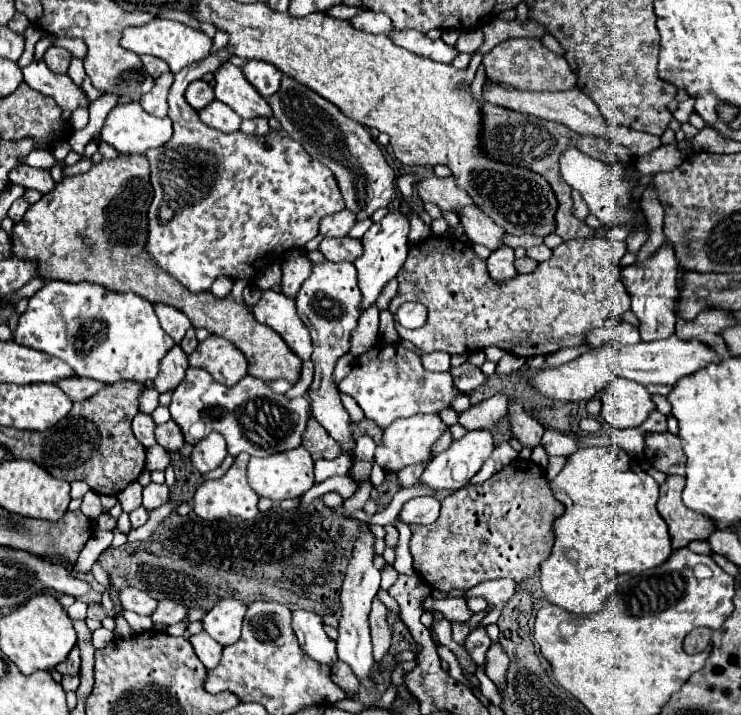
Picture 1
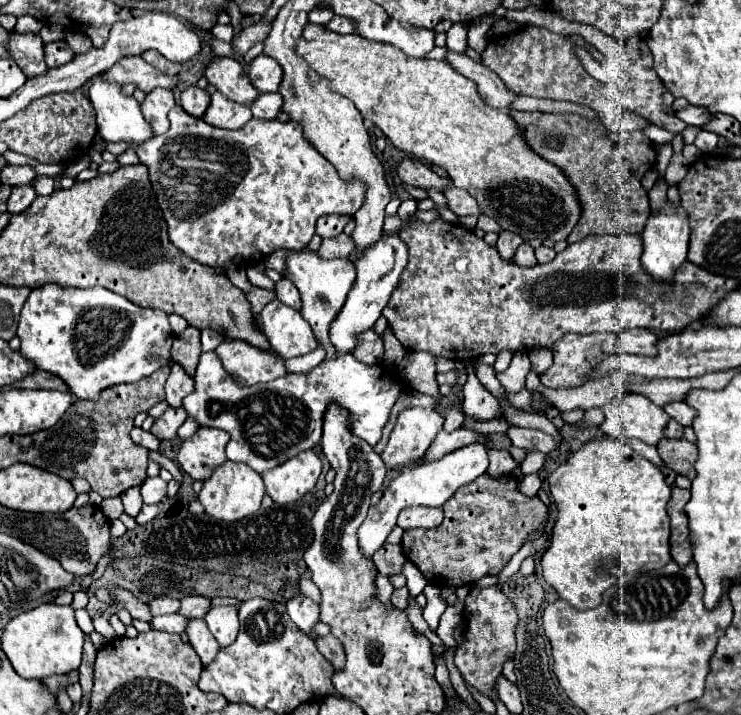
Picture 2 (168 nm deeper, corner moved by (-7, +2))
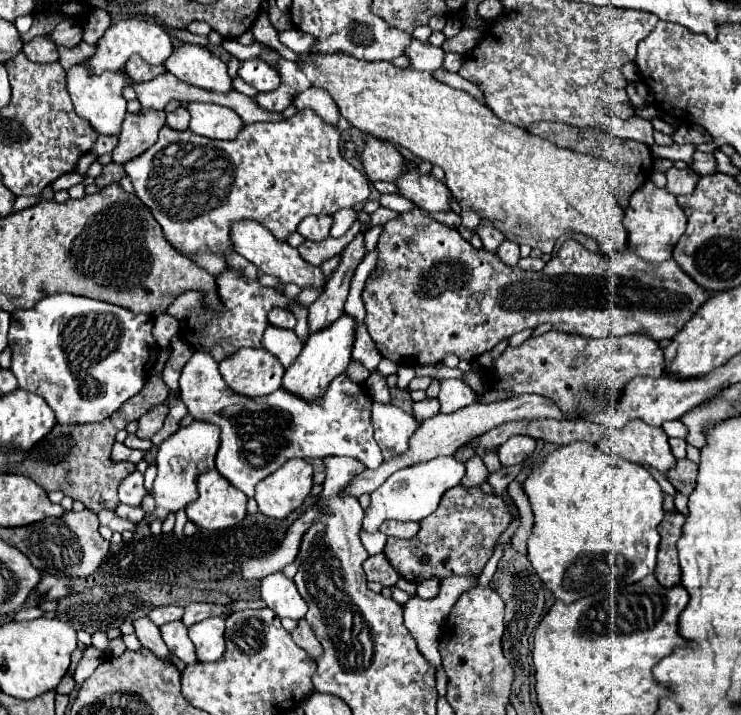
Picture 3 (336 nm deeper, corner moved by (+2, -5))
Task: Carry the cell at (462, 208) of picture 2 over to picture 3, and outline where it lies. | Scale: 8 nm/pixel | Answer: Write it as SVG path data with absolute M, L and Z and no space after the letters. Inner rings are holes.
M410 161L410 171L396 181L402 197L414 201L420 209L428 213L448 213L452 211L452 195L450 189L434 179L432 175L420 175L414 161Z

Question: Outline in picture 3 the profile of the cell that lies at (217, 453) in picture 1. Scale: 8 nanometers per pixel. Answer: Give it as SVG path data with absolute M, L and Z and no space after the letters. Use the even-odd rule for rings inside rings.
M194 421L192 425L178 429L158 447L158 455L156 455L158 477L152 489L156 507L150 515L144 517L148 523L152 523L154 519L164 519L170 511L178 511L180 507L186 507L190 501L198 499L196 481L204 471L214 469L214 457L218 451L218 443L220 443L220 429L216 425Z

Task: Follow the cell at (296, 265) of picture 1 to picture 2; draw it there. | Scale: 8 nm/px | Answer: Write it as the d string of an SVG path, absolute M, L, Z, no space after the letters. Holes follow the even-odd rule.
M281 278L281 280L275 284L275 294L277 294L277 298L279 298L283 304L287 304L287 306L291 306L291 308L295 308L295 310L301 310L301 298L299 298L299 292L297 292L297 288L295 288L293 282Z

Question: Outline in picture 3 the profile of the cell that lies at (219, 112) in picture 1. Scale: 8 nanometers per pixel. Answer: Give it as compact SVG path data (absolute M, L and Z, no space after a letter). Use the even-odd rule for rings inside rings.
M188 103L192 115L190 131L208 139L236 139L242 129L242 119L232 109L214 103Z

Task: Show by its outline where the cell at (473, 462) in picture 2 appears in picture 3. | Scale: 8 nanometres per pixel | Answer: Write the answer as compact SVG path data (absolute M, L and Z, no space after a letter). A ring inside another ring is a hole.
M436 457L428 463L418 463L406 469L396 471L390 475L382 487L378 487L370 495L370 507L366 509L366 517L362 523L362 529L368 533L380 531L380 525L388 519L398 519L398 521L422 521L424 517L432 515L442 499L442 495L456 487L462 477L466 475L466 465L460 463L454 457Z

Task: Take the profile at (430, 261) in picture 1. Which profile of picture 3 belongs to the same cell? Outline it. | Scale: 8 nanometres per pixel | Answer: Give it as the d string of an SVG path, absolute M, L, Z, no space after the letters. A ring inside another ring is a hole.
M422 209L402 213L398 219L388 221L378 239L378 249L378 265L362 291L366 305L364 323L382 357L398 365L438 365L448 353L458 355L462 361L474 361L514 333L534 329L542 323L550 323L556 331L582 337L642 333L656 341L672 339L710 297L710 293L696 285L674 259L652 265L630 251L618 255L594 253L574 239L564 241L558 255L552 257L540 273L508 267L496 253L474 249L462 239L458 229L430 219Z

